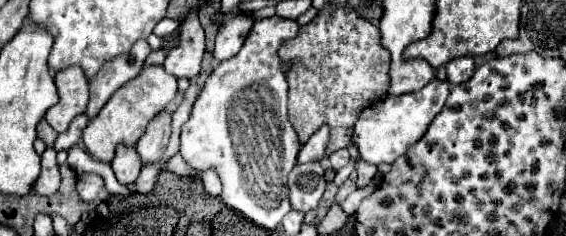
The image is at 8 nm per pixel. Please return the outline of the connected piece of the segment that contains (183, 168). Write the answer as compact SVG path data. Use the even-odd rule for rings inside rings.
M178 152L173 157L171 157L164 166L164 170L171 171L179 176L188 176L195 178L197 176L197 171L190 167L182 158L181 154Z

